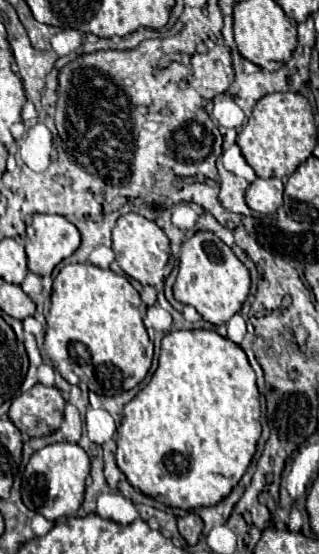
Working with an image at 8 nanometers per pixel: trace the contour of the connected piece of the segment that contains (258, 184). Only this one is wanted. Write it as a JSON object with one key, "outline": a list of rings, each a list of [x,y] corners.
{"outline":[[[256,178],[246,190],[246,204],[260,214],[276,214],[282,204],[284,184],[278,178]]]}

